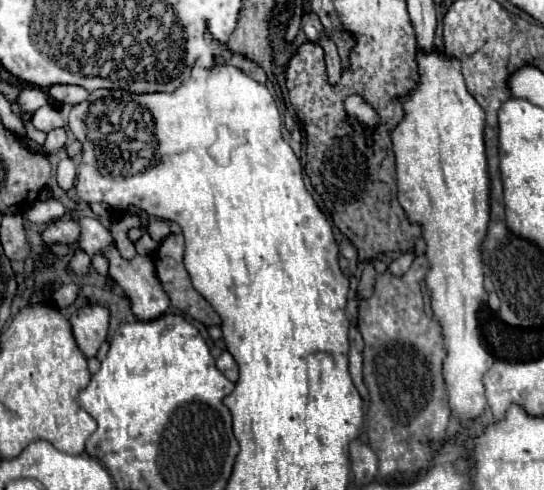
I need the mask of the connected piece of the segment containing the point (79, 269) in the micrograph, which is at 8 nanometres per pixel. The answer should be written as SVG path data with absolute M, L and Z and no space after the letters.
M77 249L77 251L73 253L73 261L69 263L69 269L71 269L73 275L77 275L77 277L87 275L89 269L91 269L91 257L89 257L83 249Z

